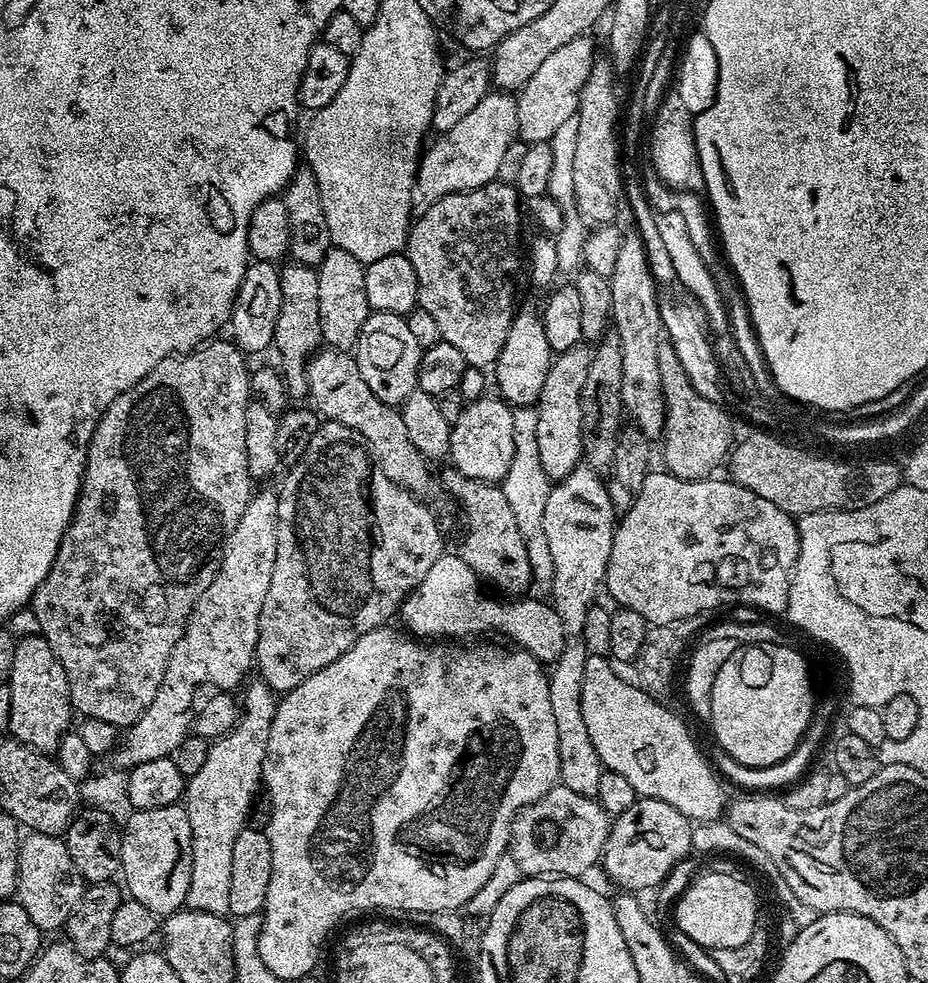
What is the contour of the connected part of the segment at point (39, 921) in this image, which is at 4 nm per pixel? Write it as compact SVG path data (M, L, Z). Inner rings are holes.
M32 832L21 839L15 899L41 933L56 932L59 928L61 931L67 925L70 914L74 914L84 896L85 887L86 881L74 866L74 858L70 858L67 843L60 836Z

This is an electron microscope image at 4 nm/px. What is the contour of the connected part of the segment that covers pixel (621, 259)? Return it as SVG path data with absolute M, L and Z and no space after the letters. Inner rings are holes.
M624 232L622 247L618 250L618 262L610 277L610 294L614 294L612 319L614 330L620 335L622 346L622 402L631 423L649 438L656 438L664 431L666 402L662 394L662 374L658 374L658 346L665 335L660 317L661 301L656 300L658 281L648 264L646 246L640 233Z

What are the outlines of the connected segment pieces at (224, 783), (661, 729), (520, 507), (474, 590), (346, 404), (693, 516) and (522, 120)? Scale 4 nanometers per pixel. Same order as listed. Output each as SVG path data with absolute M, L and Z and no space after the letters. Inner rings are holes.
M263 682L249 683L243 689L242 711L232 731L209 743L206 763L198 774L187 777L183 799L186 801L192 835L192 869L190 890L186 890L187 907L199 912L228 916L230 910L230 873L234 841L249 823L248 811L262 784L266 742L270 722L274 722L277 693Z
M589 655L582 686L582 718L586 718L590 742L594 742L594 750L598 750L598 758L605 769L627 778L637 797L661 799L675 810L680 810L691 822L719 821L716 819L719 816L721 819L726 812L726 799L720 793L721 777L714 771L709 757L700 753L687 726L667 708L667 703L650 698L635 683L627 684L611 666L605 657Z
M535 407L516 408L512 413L514 430L516 431L516 449L514 462L510 462L510 470L505 474L502 487L506 494L506 502L510 502L510 510L514 510L514 518L518 518L518 530L522 530L524 540L528 544L530 566L533 577L537 581L551 581L554 574L554 558L550 558L550 546L542 530L542 510L546 510L546 498L550 481L542 466L542 458L538 454L538 414Z
M445 554L430 566L426 578L408 595L404 603L400 605L398 620L405 624L407 631L416 638L476 638L479 632L501 632L504 636L509 636L511 643L523 650L530 652L536 660L543 664L555 663L562 654L565 645L565 630L562 620L547 602L538 600L524 600L528 598L518 598L512 601L504 598L504 601L495 600L492 596L487 596L482 589L482 581L479 576L470 570L470 566L458 554Z
M330 347L317 351L309 359L306 378L307 399L312 400L311 407L325 421L353 428L367 444L371 459L386 478L417 498L434 495L436 488L438 492L437 477L435 480L428 469L431 468L429 460L421 454L418 446L414 446L414 442L410 442L410 433L406 431L406 422L402 422L400 408L382 402L382 398L366 386L362 374L358 374L358 362L351 351Z
M667 470L649 471L646 482L636 491L636 497L632 499L630 510L619 517L614 534L614 542L610 546L610 562L606 566L603 587L617 601L619 607L634 610L634 614L642 614L642 618L649 622L674 622L678 618L687 616L699 616L708 614L711 608L720 608L723 604L749 604L752 608L761 608L764 612L783 613L788 606L788 591L794 582L796 559L800 549L800 533L798 524L787 512L778 510L774 502L766 502L766 498L758 498L750 490L733 482L731 479L716 480L717 478L705 478L703 480L683 480L672 475Z
M573 40L566 42L566 46L558 46L550 58L545 58L542 66L534 70L534 78L530 78L530 82L519 89L516 96L518 130L519 139L524 140L525 145L549 143L562 122L576 115L580 107L580 92L586 86L586 78L598 59L597 50L595 43L576 44Z

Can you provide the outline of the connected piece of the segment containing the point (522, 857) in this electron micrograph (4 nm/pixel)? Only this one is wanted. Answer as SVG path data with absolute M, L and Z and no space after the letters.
M557 786L551 788L546 795L538 798L538 802L528 804L520 809L520 813L512 820L512 838L510 854L514 862L518 862L521 873L528 878L580 878L592 867L601 863L604 847L607 844L610 817L600 801L582 794L574 794L574 790Z

